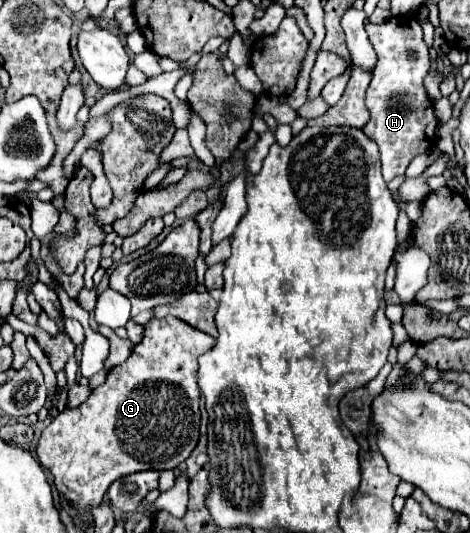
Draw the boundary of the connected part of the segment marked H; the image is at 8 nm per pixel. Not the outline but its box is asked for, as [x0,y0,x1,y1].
[364,16,438,180]

